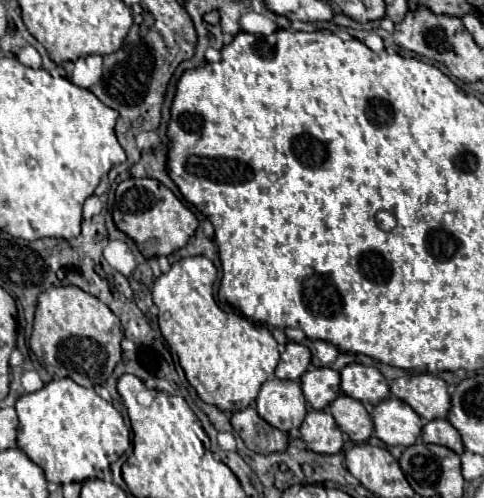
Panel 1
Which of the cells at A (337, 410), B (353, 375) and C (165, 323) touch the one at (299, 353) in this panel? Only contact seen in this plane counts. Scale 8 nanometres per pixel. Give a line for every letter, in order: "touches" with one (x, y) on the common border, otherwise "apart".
A: apart
B: apart
C: touches (276, 365)

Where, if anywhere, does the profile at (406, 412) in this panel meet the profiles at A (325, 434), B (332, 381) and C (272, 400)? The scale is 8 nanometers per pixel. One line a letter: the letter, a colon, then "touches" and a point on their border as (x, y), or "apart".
A: apart
B: apart
C: apart

